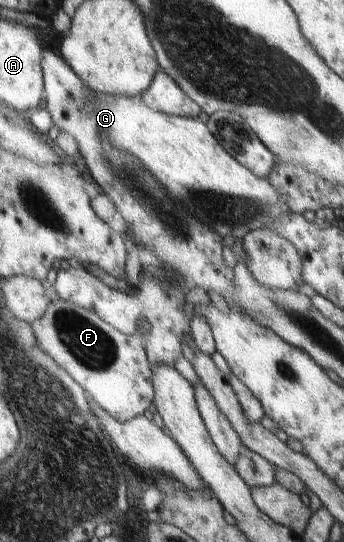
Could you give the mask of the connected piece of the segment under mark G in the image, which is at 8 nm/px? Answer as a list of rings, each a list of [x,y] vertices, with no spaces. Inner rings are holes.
[[[45,48],[44,79],[44,105],[51,113],[54,125],[75,138],[77,153],[82,156],[92,178],[117,205],[131,244],[138,249],[148,250],[186,285],[201,287],[205,292],[213,290],[224,298],[230,310],[243,311],[244,308],[232,293],[236,276],[234,268],[225,266],[223,237],[231,235],[243,239],[251,231],[267,229],[273,220],[295,212],[290,204],[282,199],[271,180],[258,177],[229,154],[211,132],[207,122],[199,120],[198,117],[176,117],[159,112],[140,97],[97,93],[77,76],[62,55],[57,56],[55,52]],[[115,147],[123,150],[127,158],[131,158],[125,160],[125,172],[117,172],[121,168],[115,166],[113,158],[106,158]]]

